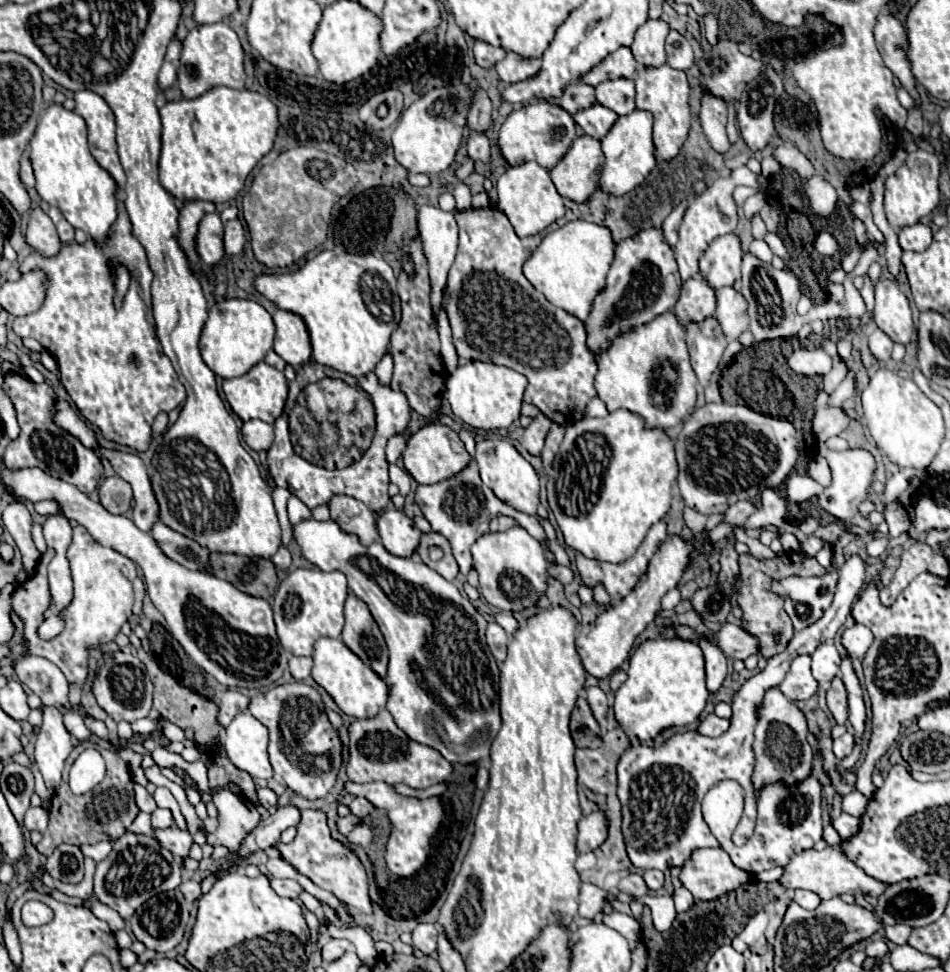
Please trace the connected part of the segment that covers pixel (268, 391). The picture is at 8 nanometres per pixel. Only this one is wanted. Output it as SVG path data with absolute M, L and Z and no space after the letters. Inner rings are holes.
M258 362L244 376L224 380L222 390L224 390L228 404L232 406L234 414L238 418L242 418L244 422L258 418L266 424L274 424L274 420L282 414L282 408L284 408L284 402L288 396L288 380L284 378L284 374L280 370L268 366L266 362Z

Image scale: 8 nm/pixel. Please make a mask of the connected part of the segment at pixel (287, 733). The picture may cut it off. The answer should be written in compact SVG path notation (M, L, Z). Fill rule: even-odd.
M300 682L282 684L254 696L248 710L270 732L270 764L274 772L280 774L284 784L306 800L324 798L334 786L342 764L342 742L326 718L320 694Z

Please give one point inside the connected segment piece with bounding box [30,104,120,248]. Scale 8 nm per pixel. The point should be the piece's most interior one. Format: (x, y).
(67, 176)

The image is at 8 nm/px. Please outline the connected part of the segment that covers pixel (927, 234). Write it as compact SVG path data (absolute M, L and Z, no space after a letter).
M914 224L914 226L906 226L898 232L898 242L902 246L902 250L910 250L910 252L924 252L930 242L932 242L932 230L926 224Z

